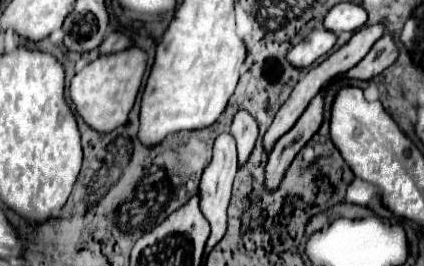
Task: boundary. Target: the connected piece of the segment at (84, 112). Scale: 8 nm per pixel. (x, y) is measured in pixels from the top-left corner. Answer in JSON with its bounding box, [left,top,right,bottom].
[69,48,147,132]

